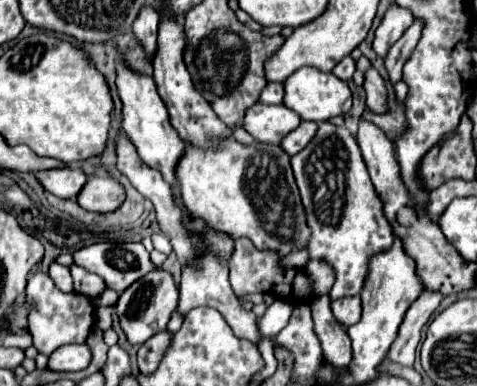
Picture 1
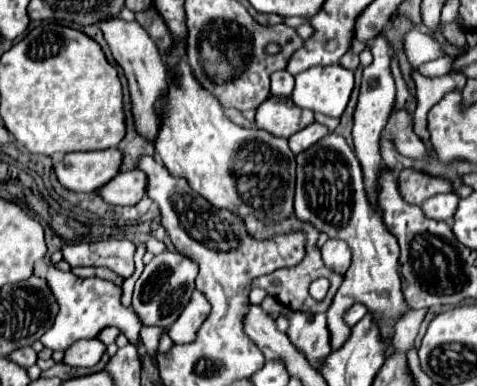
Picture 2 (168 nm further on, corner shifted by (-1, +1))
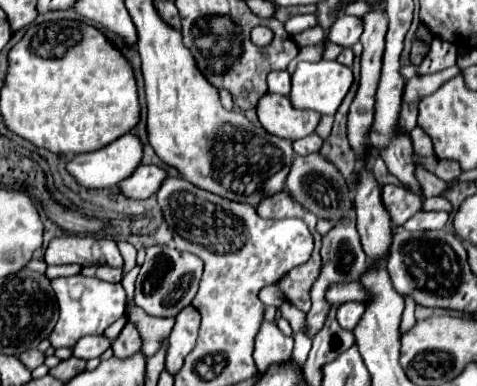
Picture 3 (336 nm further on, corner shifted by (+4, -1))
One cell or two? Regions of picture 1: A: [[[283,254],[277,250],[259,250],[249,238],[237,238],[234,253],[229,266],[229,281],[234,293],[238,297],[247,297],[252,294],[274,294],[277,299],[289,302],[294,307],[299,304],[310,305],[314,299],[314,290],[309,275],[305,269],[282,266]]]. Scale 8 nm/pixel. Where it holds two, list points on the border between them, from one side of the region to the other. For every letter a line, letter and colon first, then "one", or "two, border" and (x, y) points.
A: one

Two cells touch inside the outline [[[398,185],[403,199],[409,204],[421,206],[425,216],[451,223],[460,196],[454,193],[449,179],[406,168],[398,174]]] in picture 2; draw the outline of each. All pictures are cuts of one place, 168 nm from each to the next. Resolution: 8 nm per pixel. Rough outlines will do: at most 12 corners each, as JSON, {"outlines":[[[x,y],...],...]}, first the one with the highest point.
{"outlines":[[[402,169],[398,185],[405,201],[419,206],[454,190],[449,179]],[[450,191],[420,206],[425,216],[451,223],[460,196]]]}

